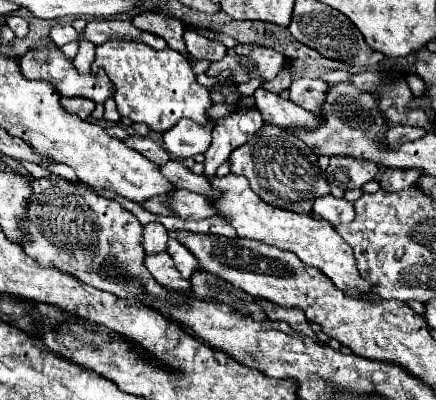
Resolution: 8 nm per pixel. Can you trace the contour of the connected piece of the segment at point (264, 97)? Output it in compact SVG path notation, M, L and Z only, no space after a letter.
M259 87L255 93L255 105L261 111L263 119L267 123L279 125L283 129L287 127L307 127L315 129L321 121L317 115L311 115L309 111L303 111L299 105L295 105L291 99L283 99L263 87Z

